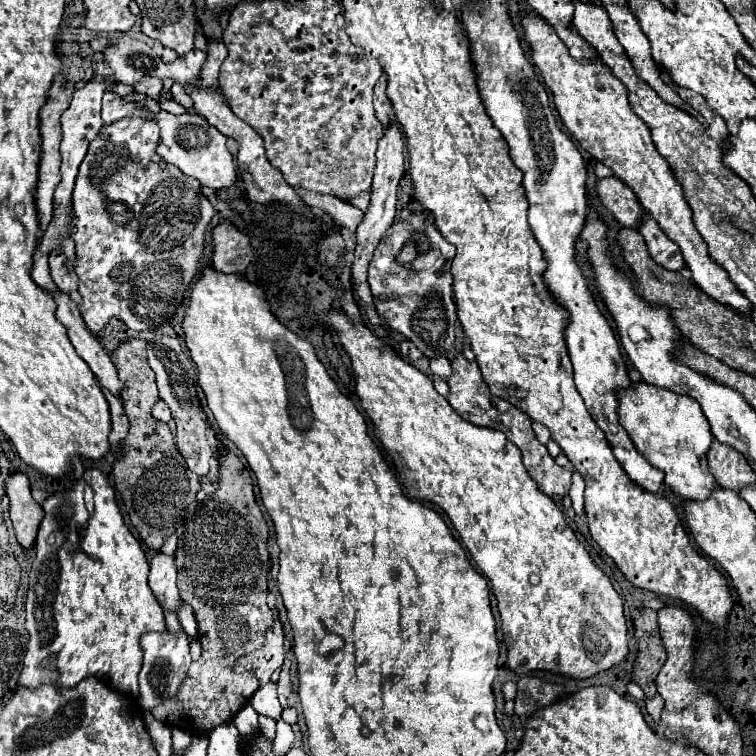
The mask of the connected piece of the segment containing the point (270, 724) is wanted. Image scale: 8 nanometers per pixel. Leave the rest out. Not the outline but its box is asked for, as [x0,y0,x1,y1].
[259,715,275,739]

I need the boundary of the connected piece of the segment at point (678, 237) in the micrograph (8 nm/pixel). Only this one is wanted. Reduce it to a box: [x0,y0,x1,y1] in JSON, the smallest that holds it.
[523,13,751,315]

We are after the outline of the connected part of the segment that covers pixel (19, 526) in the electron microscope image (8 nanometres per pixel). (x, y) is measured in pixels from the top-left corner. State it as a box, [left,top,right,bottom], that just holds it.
[5,473,43,549]

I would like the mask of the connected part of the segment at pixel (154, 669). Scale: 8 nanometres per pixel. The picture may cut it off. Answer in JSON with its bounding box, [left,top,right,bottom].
[139,629,191,711]

